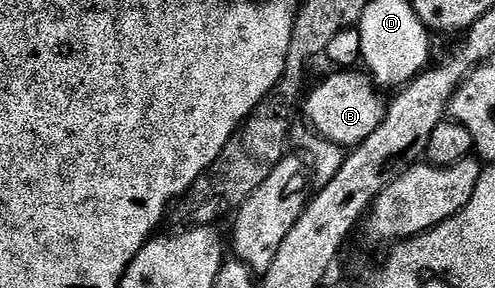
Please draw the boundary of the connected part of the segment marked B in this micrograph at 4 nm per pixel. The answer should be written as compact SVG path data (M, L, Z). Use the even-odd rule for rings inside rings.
M338 69L334 73L305 92L306 119L310 122L309 130L317 138L326 139L343 149L353 149L380 129L388 103L377 95L379 92L372 86L369 74L358 69Z

